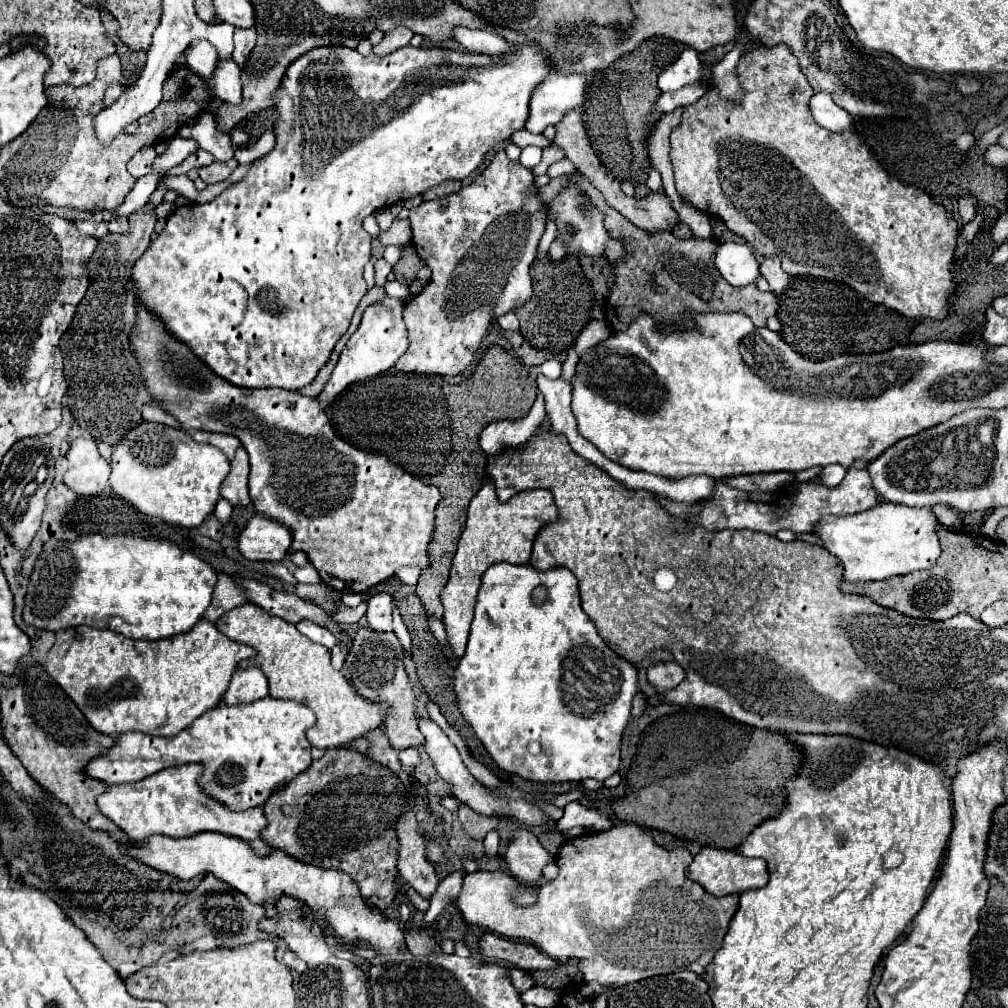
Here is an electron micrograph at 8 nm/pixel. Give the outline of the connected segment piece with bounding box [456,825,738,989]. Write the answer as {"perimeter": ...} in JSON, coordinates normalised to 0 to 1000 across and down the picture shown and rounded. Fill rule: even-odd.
{"perimeter":[[[609,818],[609,822],[601,822],[597,826],[583,826],[583,828],[575,828],[575,830],[569,830],[569,832],[563,832],[556,844],[552,846],[552,856],[556,860],[556,866],[550,874],[544,874],[540,878],[534,878],[534,882],[530,880],[528,884],[532,886],[532,896],[530,898],[524,898],[524,900],[516,900],[510,892],[508,892],[508,886],[514,884],[518,878],[514,878],[514,872],[510,872],[508,868],[504,866],[498,866],[498,864],[472,864],[472,866],[466,866],[462,872],[460,872],[460,880],[458,880],[458,886],[454,888],[454,900],[456,900],[456,906],[460,910],[460,914],[464,916],[472,916],[476,918],[478,922],[482,924],[488,924],[496,930],[504,930],[504,932],[522,932],[526,934],[528,938],[532,938],[534,941],[538,941],[540,945],[544,945],[546,949],[562,949],[562,951],[567,951],[567,949],[573,949],[577,955],[575,955],[575,961],[579,965],[579,971],[581,973],[589,973],[597,979],[619,979],[619,977],[625,977],[629,973],[637,973],[637,971],[643,971],[643,969],[649,969],[649,967],[663,967],[663,965],[671,965],[671,963],[687,963],[687,965],[692,965],[696,967],[700,957],[706,953],[708,945],[714,941],[716,938],[716,932],[722,924],[722,916],[726,912],[726,908],[730,906],[732,902],[732,888],[718,888],[718,890],[710,890],[710,888],[704,888],[696,878],[685,874],[683,870],[679,870],[679,856],[685,856],[687,854],[687,848],[681,840],[669,840],[669,842],[661,842],[661,840],[655,840],[647,834],[647,830],[643,826],[639,826],[635,820],[631,818]]]}

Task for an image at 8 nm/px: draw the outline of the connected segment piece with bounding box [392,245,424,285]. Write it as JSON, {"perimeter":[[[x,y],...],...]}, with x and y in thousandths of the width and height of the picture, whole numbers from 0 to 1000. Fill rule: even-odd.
{"perimeter":[[[403,243],[397,259],[389,265],[389,269],[391,269],[393,277],[397,277],[399,281],[405,281],[407,283],[413,277],[413,271],[415,271],[415,267],[419,263],[421,263],[421,259],[413,253],[413,249],[409,247],[409,243]]]}

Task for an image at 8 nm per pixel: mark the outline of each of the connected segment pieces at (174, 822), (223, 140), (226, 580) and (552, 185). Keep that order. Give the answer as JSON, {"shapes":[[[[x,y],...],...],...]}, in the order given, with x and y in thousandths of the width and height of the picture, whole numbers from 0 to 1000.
{"shapes":[[[[188,757],[161,763],[137,777],[111,779],[107,787],[97,791],[97,803],[113,818],[127,826],[131,834],[145,834],[151,828],[165,830],[188,830],[198,824],[216,824],[232,830],[240,830],[252,838],[256,846],[266,846],[268,840],[258,832],[258,822],[264,820],[264,811],[258,801],[244,805],[230,805],[218,795],[212,795],[200,785],[196,773],[202,769],[202,759]]],[[[206,110],[198,114],[194,124],[190,127],[184,124],[177,133],[181,137],[193,138],[198,147],[208,150],[216,160],[226,160],[232,156],[228,134],[214,129],[212,115]]],[[[218,568],[216,570],[216,580],[214,580],[214,584],[210,588],[208,604],[204,604],[202,614],[214,618],[216,612],[220,612],[228,604],[238,602],[238,600],[244,600],[244,598],[248,598],[248,594],[244,592],[244,584],[238,582],[238,580],[234,580],[228,570]]],[[[558,175],[554,177],[547,178],[546,181],[537,187],[535,187],[533,195],[536,199],[544,201],[546,200],[554,191],[558,186],[562,186],[564,182],[564,176]]]]}

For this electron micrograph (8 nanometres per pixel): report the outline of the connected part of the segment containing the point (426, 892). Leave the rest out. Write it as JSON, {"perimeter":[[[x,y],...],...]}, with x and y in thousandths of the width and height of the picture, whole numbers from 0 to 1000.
{"perimeter":[[[403,807],[397,811],[393,820],[397,832],[397,850],[395,864],[411,884],[415,884],[421,892],[427,892],[433,886],[435,870],[431,860],[421,852],[421,830],[413,826],[411,807]]]}

